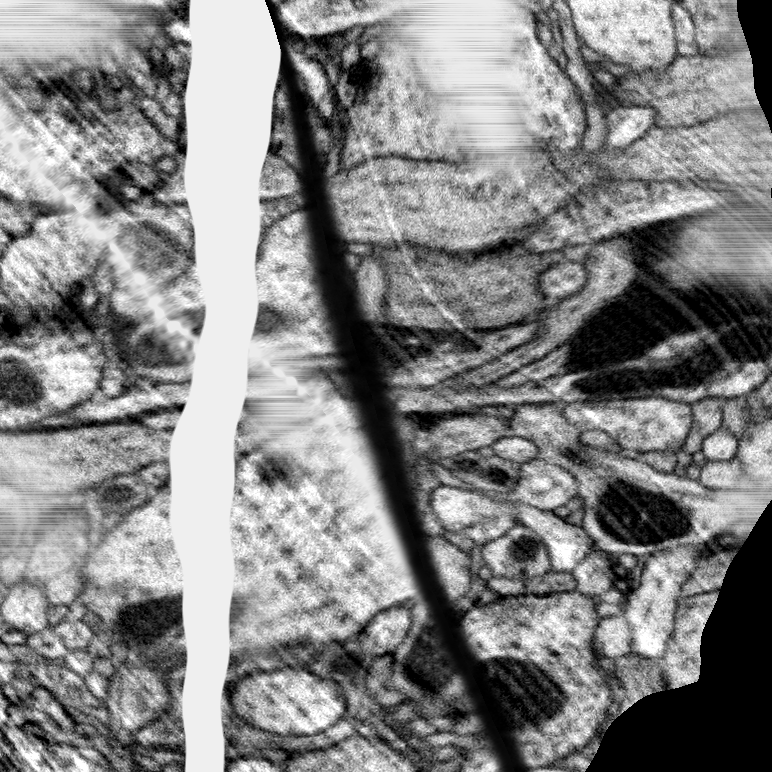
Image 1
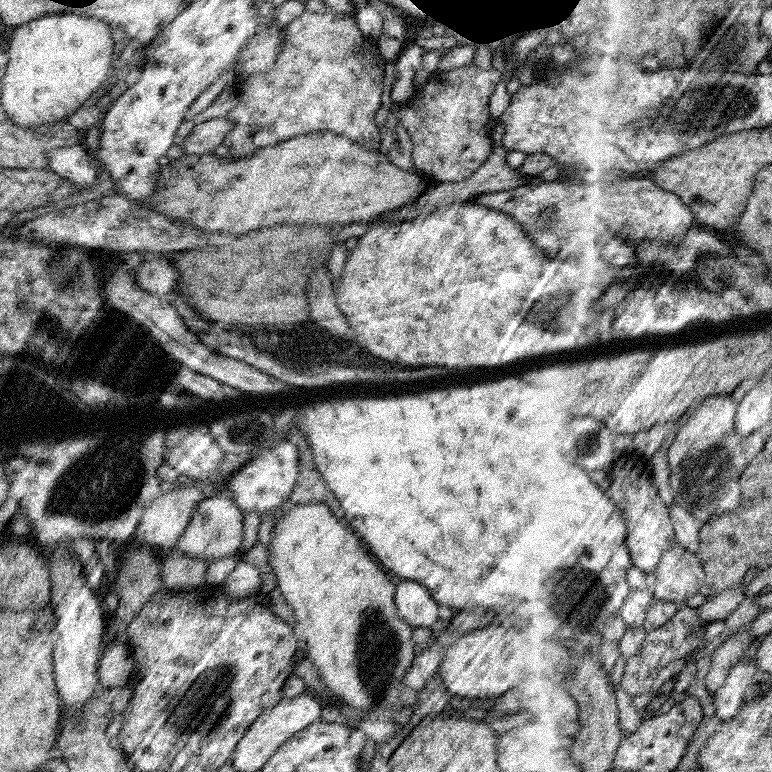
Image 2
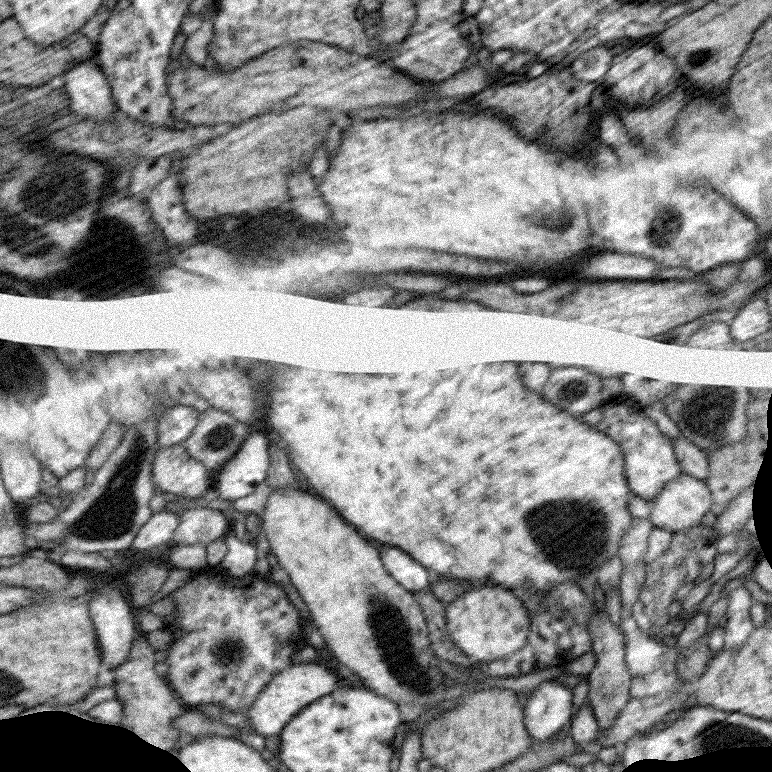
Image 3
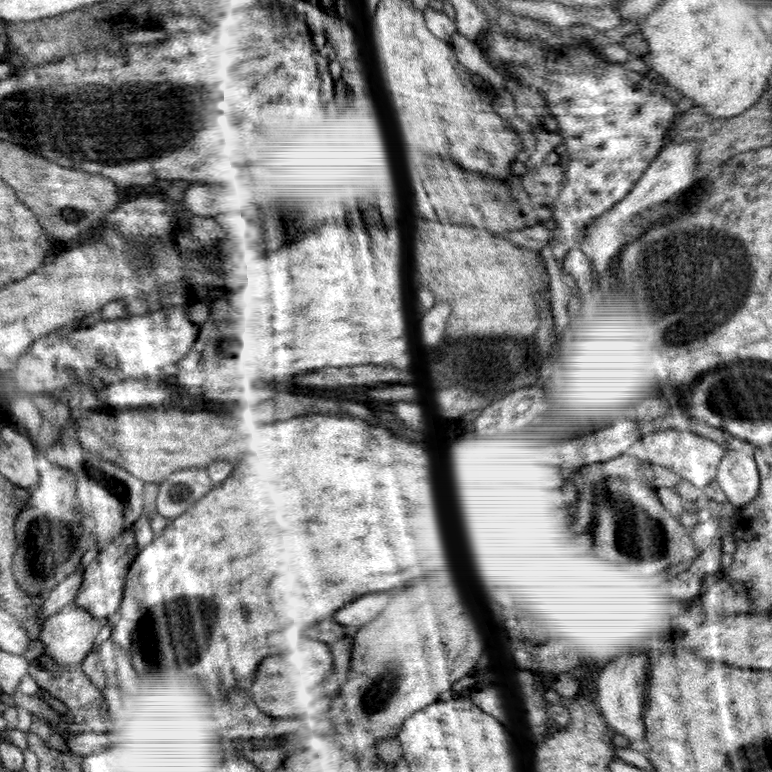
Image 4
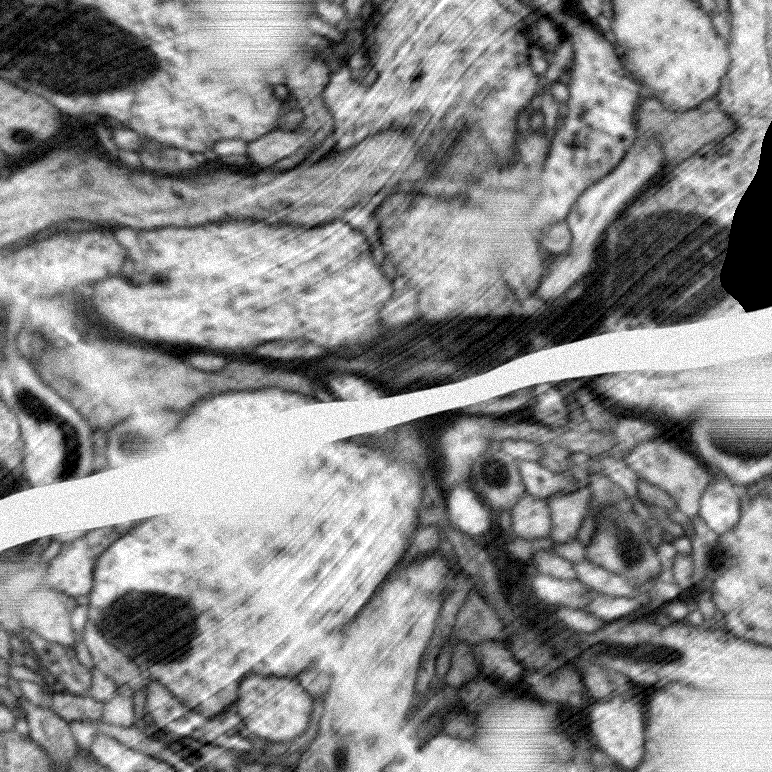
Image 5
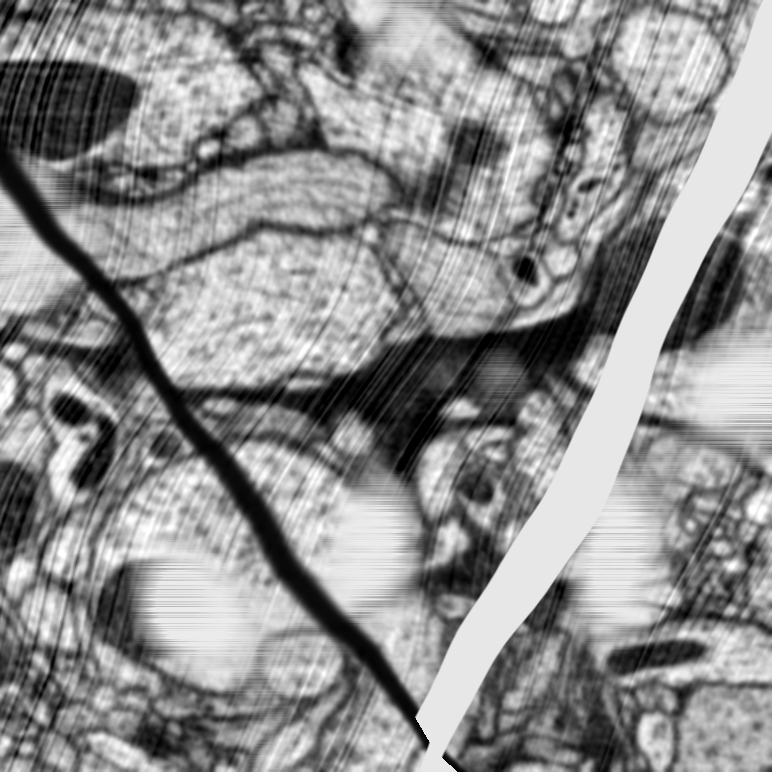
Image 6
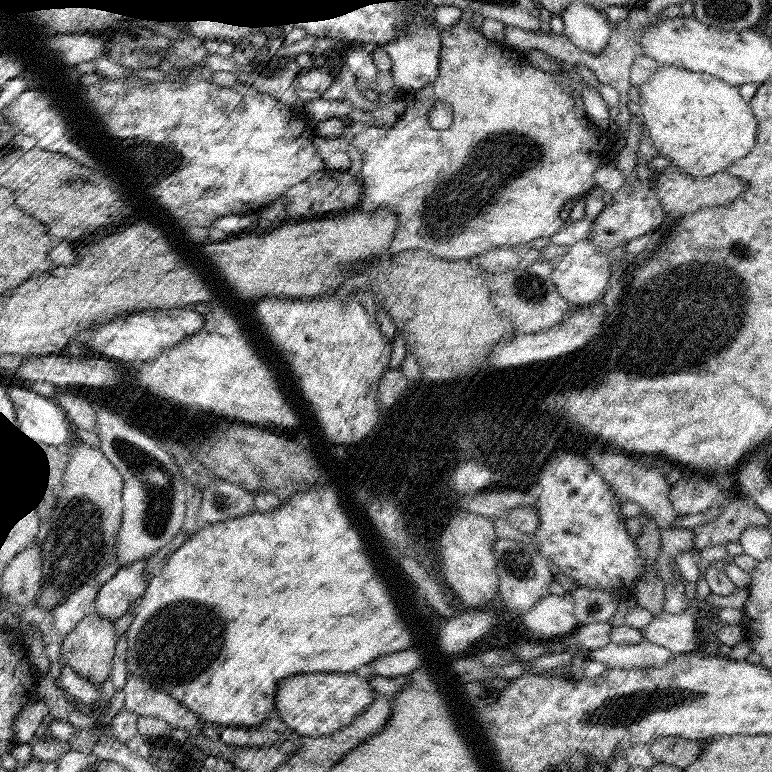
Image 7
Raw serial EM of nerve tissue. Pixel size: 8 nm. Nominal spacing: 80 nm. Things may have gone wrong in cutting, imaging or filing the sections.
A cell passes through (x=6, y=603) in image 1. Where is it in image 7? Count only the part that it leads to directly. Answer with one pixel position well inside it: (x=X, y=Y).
(x=91, y=645)

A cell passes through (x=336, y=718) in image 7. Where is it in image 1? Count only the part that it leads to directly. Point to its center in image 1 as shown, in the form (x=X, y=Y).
(x=286, y=702)

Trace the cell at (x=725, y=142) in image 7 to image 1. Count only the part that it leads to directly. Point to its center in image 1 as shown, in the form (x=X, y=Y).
(x=618, y=8)

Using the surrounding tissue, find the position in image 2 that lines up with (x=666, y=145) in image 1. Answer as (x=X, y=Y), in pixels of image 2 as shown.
(x=34, y=180)

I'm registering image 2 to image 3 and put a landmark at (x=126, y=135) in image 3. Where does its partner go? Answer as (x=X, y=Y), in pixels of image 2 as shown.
(x=128, y=225)

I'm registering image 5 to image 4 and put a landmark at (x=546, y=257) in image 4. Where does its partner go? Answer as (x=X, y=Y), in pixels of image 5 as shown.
(x=534, y=229)

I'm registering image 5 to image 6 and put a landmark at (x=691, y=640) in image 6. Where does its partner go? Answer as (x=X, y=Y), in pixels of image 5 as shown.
(x=657, y=643)

